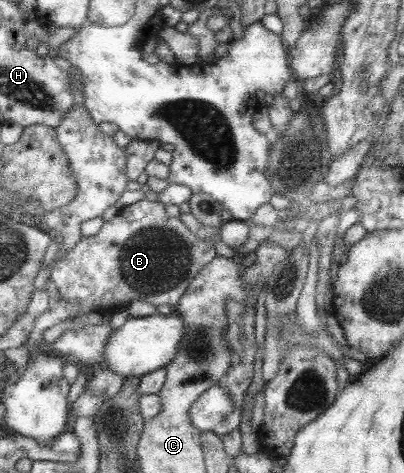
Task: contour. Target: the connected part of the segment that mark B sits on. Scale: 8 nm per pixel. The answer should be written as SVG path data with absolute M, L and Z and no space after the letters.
M142 199L105 222L96 235L84 236L76 248L52 266L51 279L59 295L74 302L85 313L113 316L115 312L126 309L133 300L146 300L155 306L167 304L174 308L216 253L211 242L190 232L179 218L171 218L161 202Z

